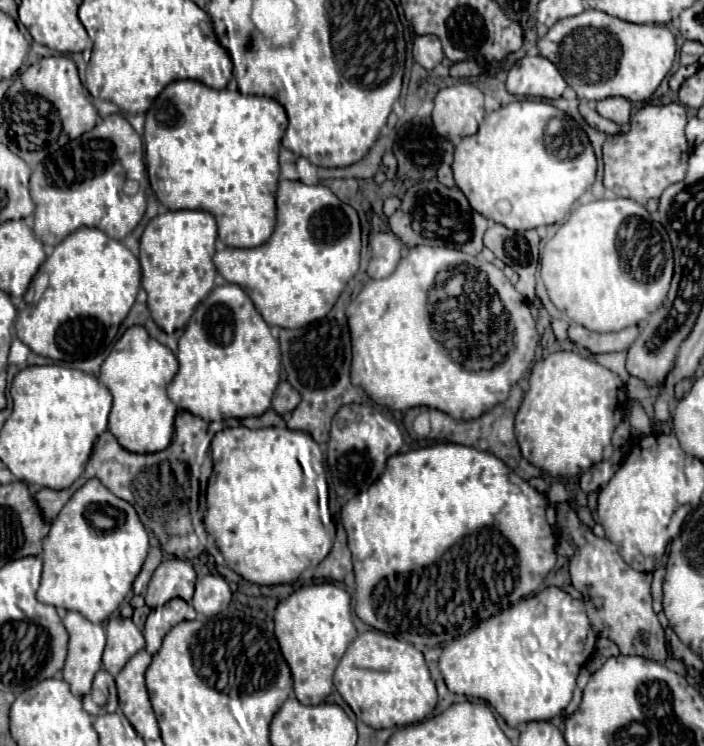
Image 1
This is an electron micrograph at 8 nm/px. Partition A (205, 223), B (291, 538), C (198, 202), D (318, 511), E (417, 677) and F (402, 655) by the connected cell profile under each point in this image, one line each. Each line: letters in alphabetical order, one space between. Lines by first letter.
A
B D
C
E F

